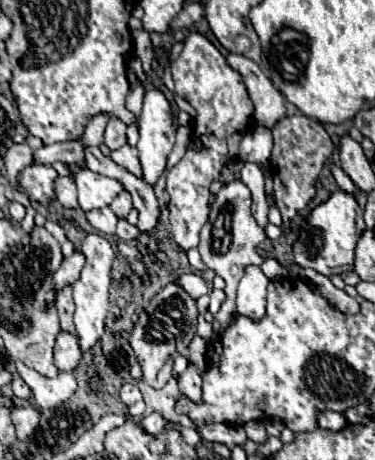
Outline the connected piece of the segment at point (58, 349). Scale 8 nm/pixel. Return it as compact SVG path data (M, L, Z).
M59 332L55 340L55 366L63 372L73 372L79 366L81 350L77 338L67 332Z

